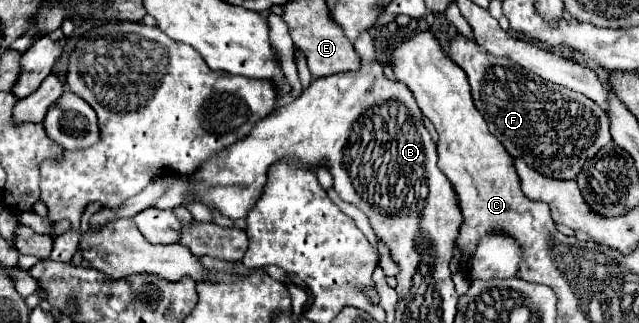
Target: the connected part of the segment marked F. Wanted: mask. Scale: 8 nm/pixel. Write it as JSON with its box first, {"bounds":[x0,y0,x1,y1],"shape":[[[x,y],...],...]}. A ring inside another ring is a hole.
{"bounds":[449,35,611,179],"shape":[[[463,35],[451,39],[449,57],[467,73],[475,107],[485,117],[489,131],[515,159],[523,159],[541,175],[575,179],[583,163],[611,143],[607,113],[585,95],[547,83],[507,57],[493,57]]]}

